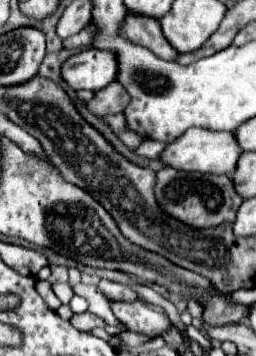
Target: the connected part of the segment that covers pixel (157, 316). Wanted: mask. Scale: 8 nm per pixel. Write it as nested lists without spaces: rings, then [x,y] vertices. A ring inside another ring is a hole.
[[[132,301],[132,303],[112,303],[114,315],[126,323],[130,331],[142,333],[142,335],[162,335],[172,329],[172,323],[166,313],[150,309],[144,301]]]

